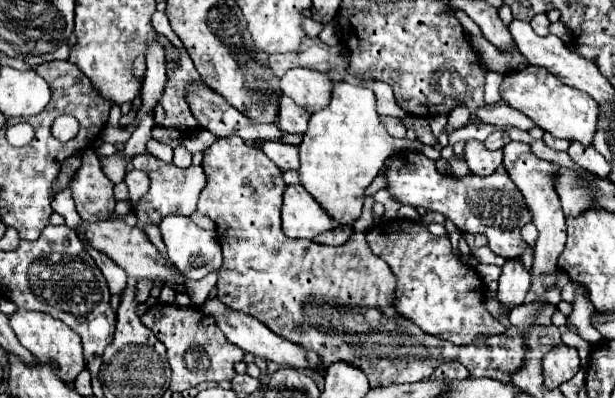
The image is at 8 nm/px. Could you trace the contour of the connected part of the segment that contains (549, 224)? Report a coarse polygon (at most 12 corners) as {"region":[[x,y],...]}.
{"region":[[510,141],[504,167],[538,229],[532,291],[558,269],[566,225],[550,163]]}

